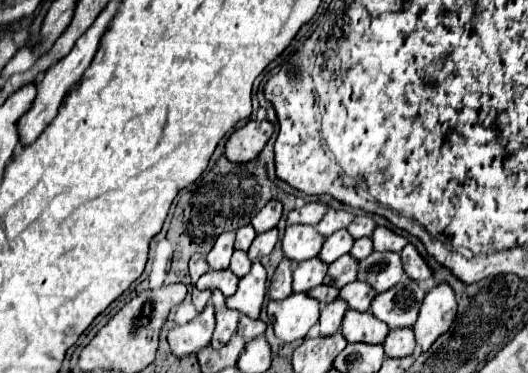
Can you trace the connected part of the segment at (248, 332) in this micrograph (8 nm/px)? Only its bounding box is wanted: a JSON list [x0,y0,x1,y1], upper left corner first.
[238,315,266,341]

